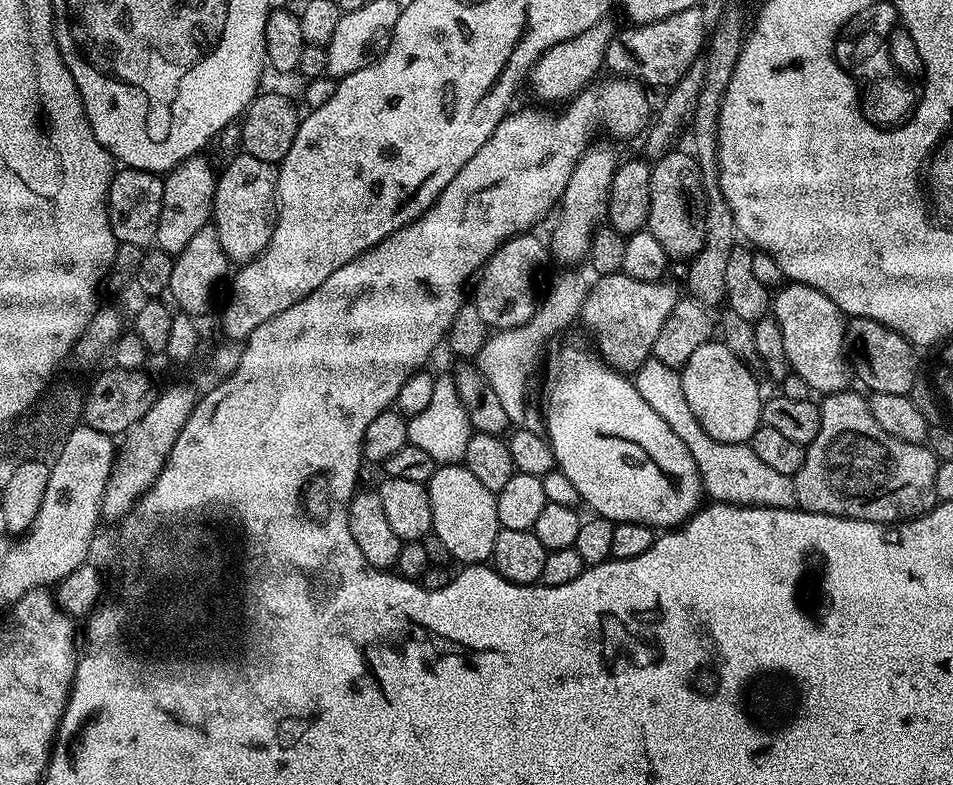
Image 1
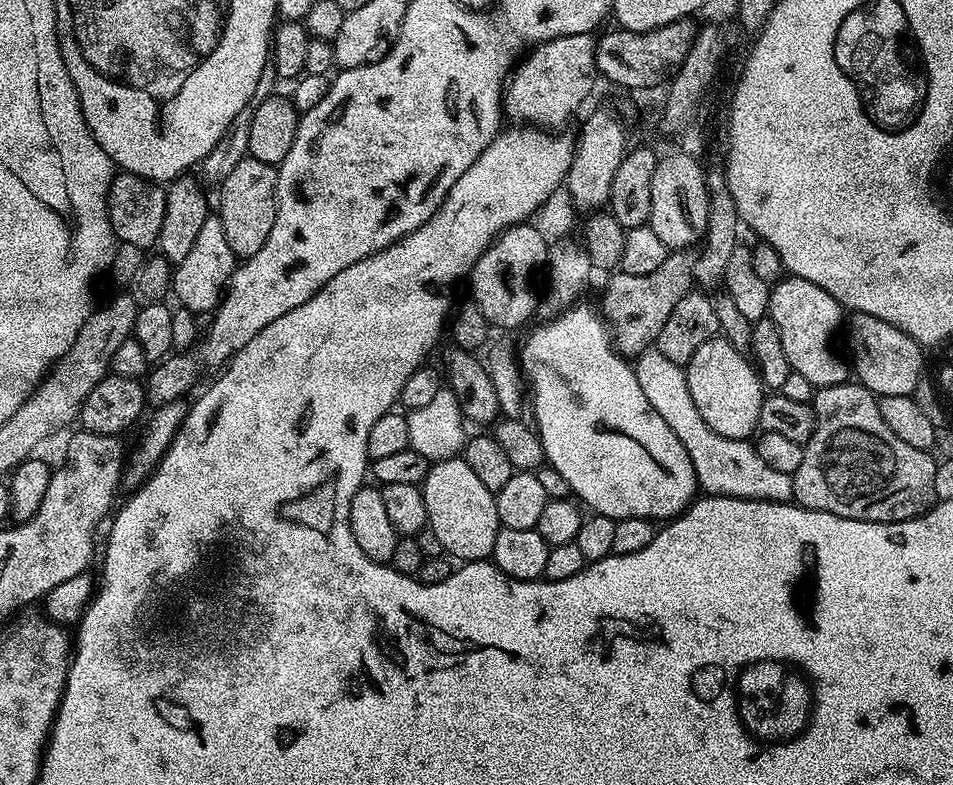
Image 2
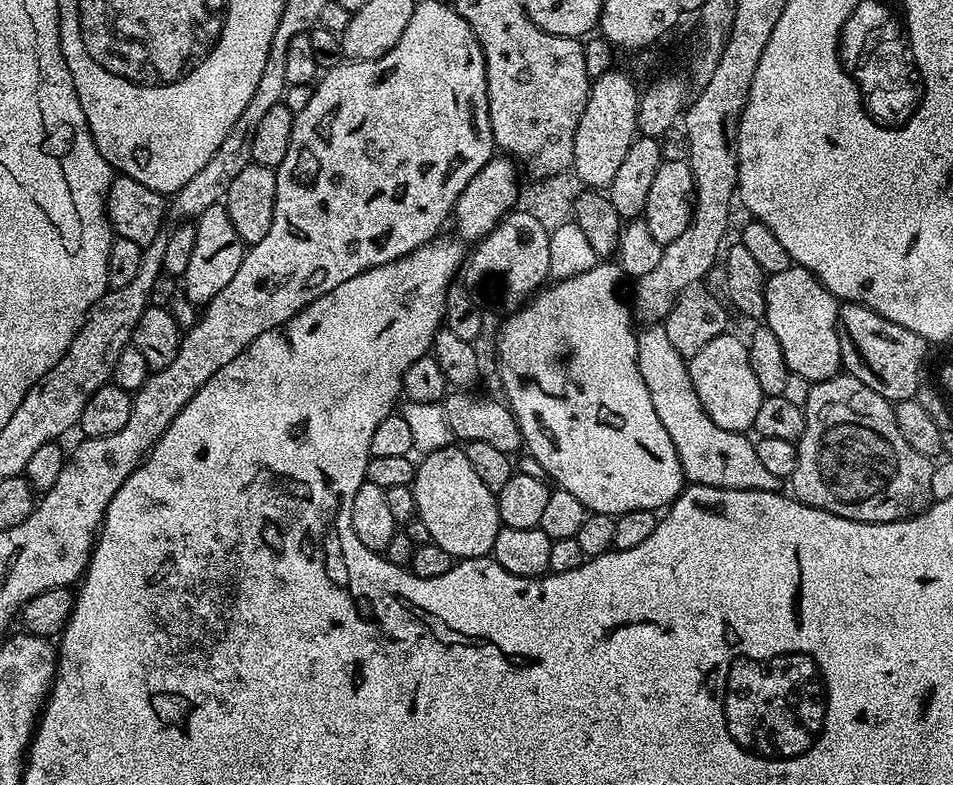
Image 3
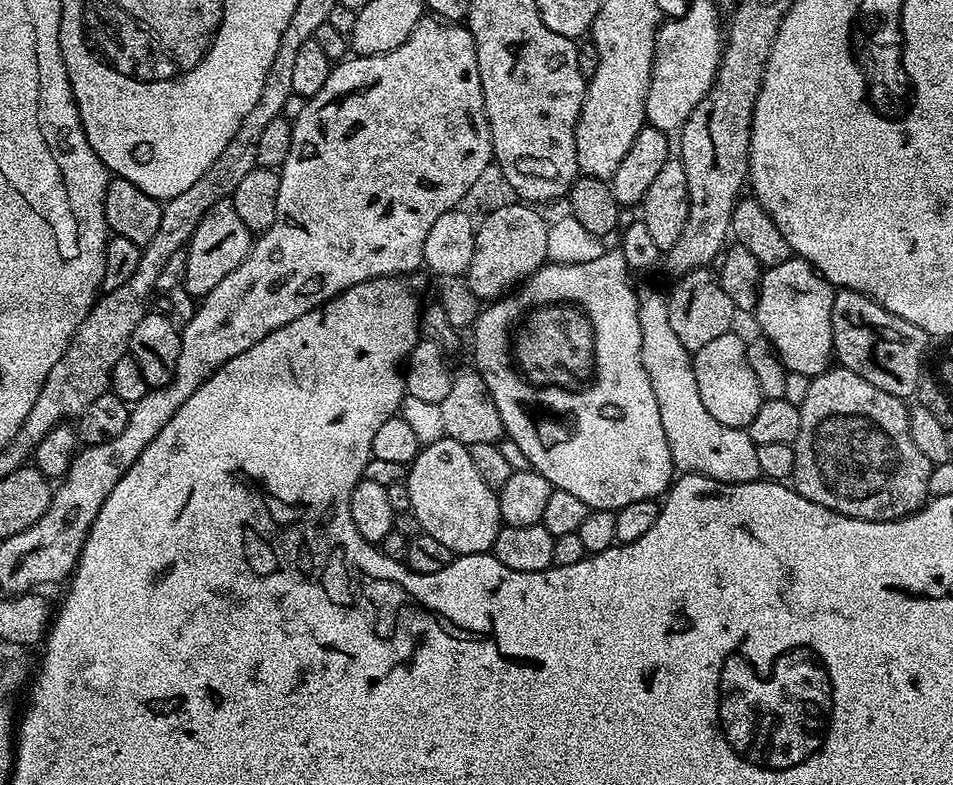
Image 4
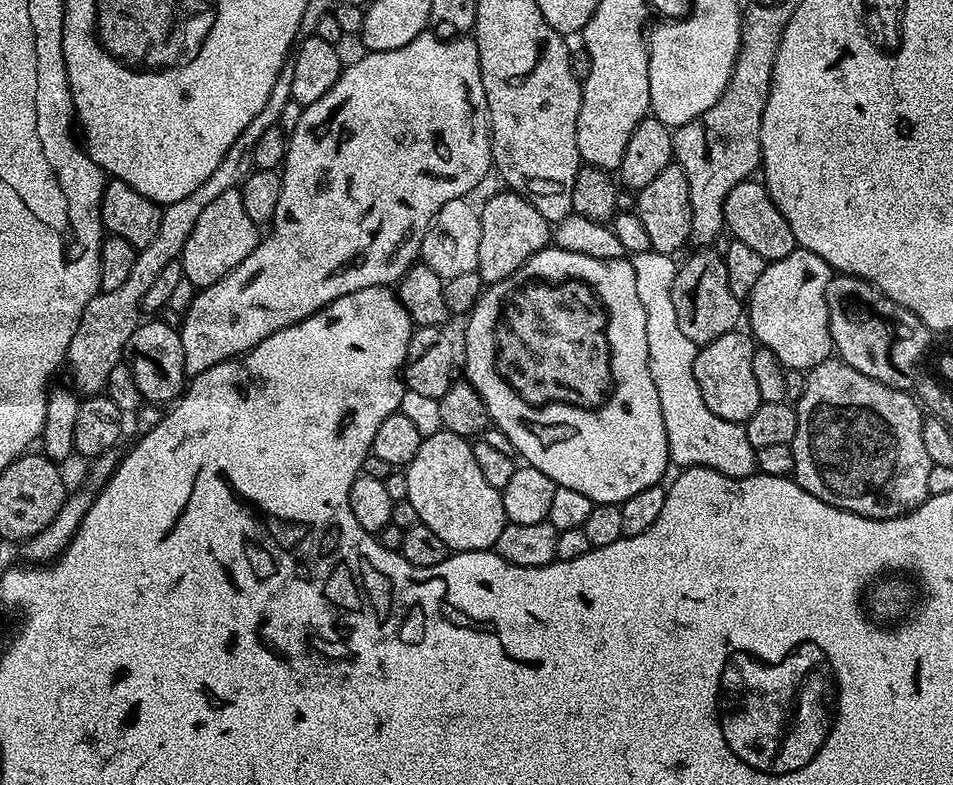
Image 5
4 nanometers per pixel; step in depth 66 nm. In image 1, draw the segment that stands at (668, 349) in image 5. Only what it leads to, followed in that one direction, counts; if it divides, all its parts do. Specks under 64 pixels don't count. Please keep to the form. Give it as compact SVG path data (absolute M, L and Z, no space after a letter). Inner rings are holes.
M649 358L634 373L634 383L638 394L651 406L654 414L682 438L682 446L690 450L690 458L694 458L694 466L700 471L700 483L703 491L712 495L711 499L718 504L738 504L745 508L796 508L796 481L786 474L778 474L766 462L754 454L751 443L727 444L710 438L698 426L698 418L690 414L690 406L686 406L686 398L682 394L680 373L675 368L666 366L666 362L658 362Z

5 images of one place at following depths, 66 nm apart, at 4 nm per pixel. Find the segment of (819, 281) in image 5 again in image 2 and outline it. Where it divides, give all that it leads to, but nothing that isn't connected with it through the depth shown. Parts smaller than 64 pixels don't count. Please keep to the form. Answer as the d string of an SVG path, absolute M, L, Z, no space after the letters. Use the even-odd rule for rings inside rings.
M791 274L771 285L772 293L768 303L768 316L778 326L778 335L782 338L782 350L786 350L786 358L794 372L802 374L817 389L835 384L845 383L850 376L850 368L845 357L836 353L836 331L842 328L842 309L840 304L822 290L822 286L814 286L814 282L806 282L806 278L798 278Z

